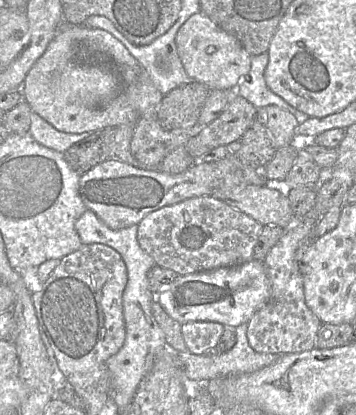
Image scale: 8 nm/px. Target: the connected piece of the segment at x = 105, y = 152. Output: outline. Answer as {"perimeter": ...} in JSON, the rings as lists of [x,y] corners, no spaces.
{"perimeter":[[[125,124],[91,133],[86,139],[67,149],[64,158],[80,176],[94,166],[115,158],[124,159],[124,163],[131,166],[146,169],[131,154],[132,129],[132,124]]]}

